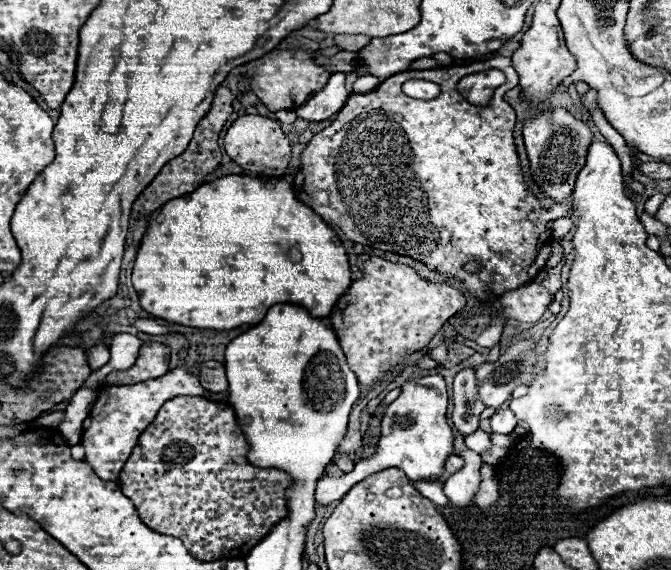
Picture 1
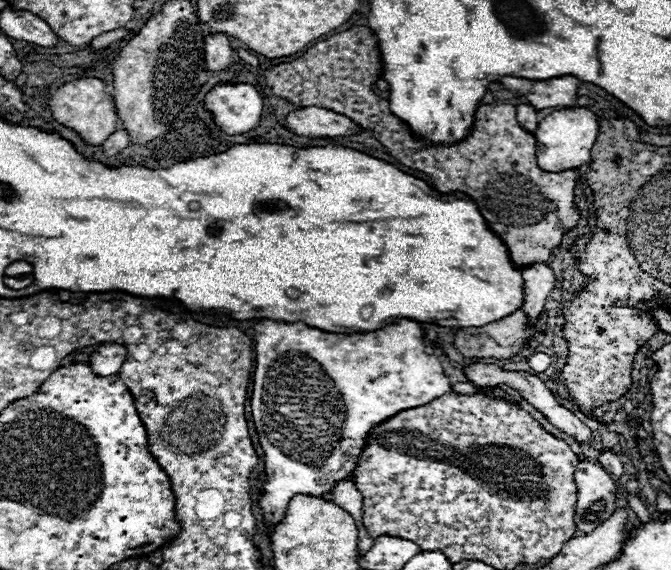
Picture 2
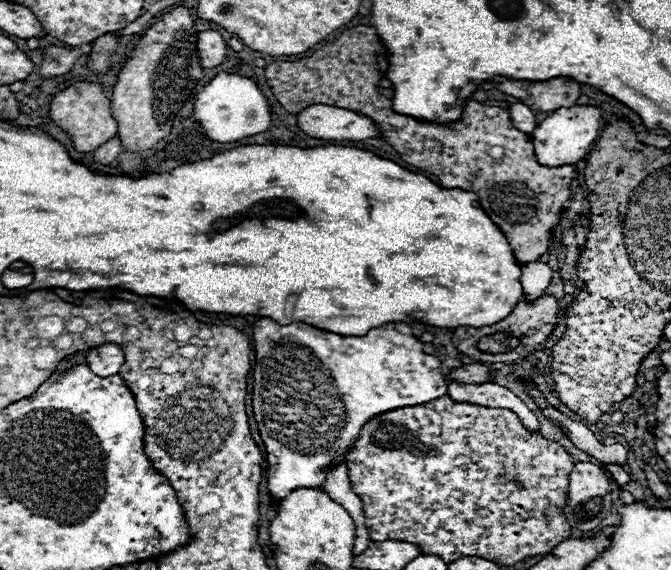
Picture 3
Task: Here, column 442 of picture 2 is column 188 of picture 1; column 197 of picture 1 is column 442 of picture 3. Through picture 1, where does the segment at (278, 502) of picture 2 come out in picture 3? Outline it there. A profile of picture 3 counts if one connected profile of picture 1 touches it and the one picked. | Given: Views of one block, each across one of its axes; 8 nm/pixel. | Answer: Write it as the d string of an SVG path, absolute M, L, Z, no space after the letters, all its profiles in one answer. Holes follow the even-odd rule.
M260 318L252 330L252 342L256 352L256 364L252 368L252 410L266 450L266 486L278 500L284 500L298 488L322 488L328 470L346 460L364 422L374 418L374 414L396 410L396 406L430 402L448 392L440 360L422 352L424 344L404 322L384 324L370 330L366 336L340 336L304 322L282 326L270 318Z

